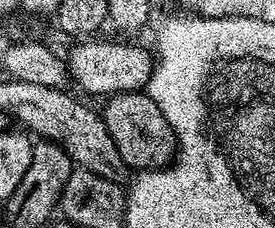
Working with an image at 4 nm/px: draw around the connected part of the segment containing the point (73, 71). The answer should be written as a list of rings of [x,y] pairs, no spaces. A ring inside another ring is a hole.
[[[89,38],[77,42],[67,55],[67,67],[72,83],[78,84],[89,96],[108,98],[120,92],[136,92],[144,89],[153,73],[154,57],[137,44],[116,44],[113,40]]]

